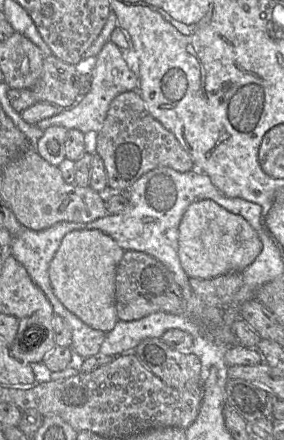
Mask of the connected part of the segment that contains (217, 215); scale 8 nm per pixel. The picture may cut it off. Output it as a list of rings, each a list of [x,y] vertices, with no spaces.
[[[210,199],[190,204],[179,225],[178,256],[190,278],[211,279],[251,265],[262,250],[261,239],[249,222]]]

